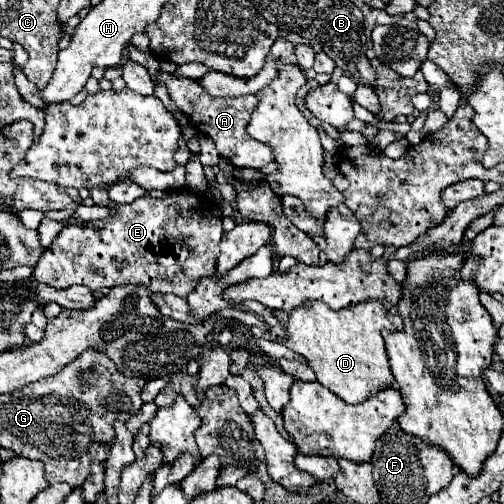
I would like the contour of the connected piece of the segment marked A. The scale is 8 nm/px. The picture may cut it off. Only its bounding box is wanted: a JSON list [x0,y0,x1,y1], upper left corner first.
[156,71,274,169]

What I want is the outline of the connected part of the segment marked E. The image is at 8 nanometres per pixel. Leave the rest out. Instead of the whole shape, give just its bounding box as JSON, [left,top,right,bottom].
[34,189,222,297]

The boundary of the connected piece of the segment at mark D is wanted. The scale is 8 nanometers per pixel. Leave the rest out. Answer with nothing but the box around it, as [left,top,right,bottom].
[284,301,396,405]

